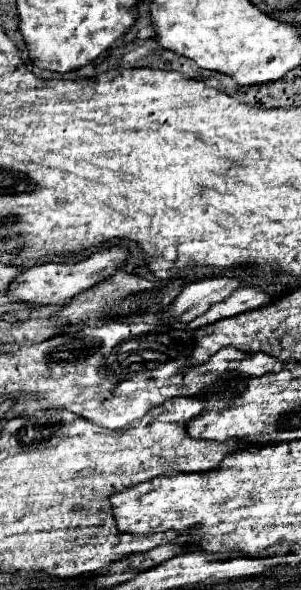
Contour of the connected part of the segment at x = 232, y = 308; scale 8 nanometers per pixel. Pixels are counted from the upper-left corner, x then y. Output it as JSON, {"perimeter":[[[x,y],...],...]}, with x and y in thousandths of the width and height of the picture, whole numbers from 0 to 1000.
{"perimeter":[[[834,485],[794,488],[794,492],[781,492],[781,498],[748,505],[734,515],[701,519],[674,536],[661,536],[641,546],[628,546],[621,559],[648,559],[648,556],[668,556],[681,549],[701,549],[701,546],[801,532],[801,529],[854,525],[854,522],[894,515],[894,512],[900,512],[900,505],[887,498],[874,498],[867,492],[854,492],[854,488],[834,488]]]}

